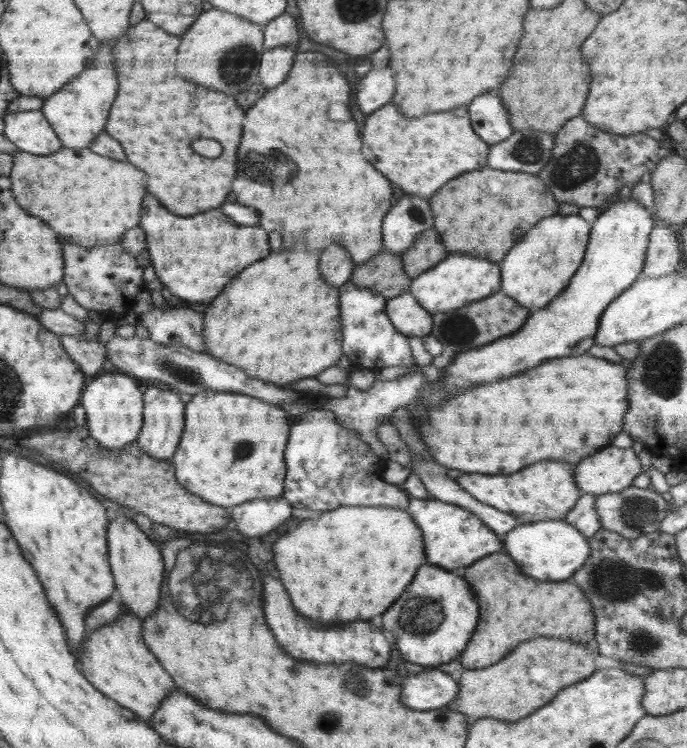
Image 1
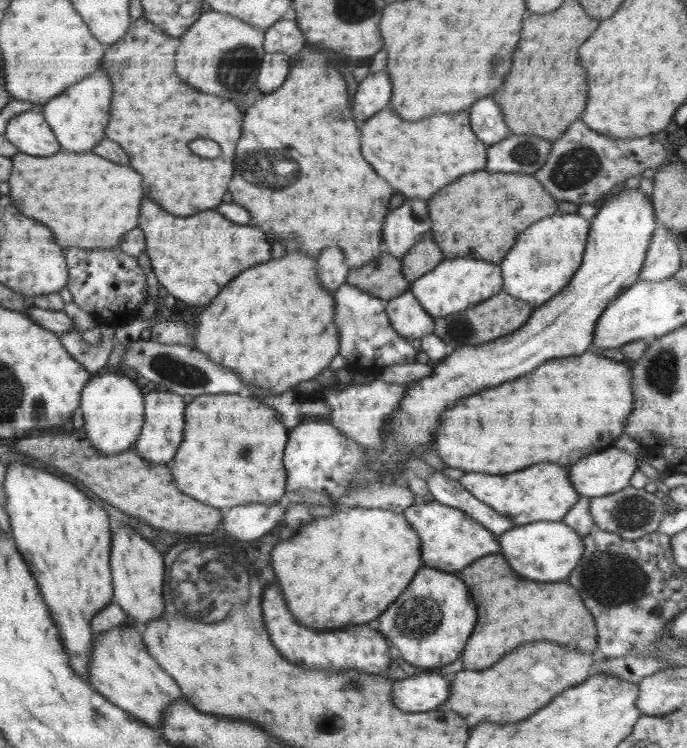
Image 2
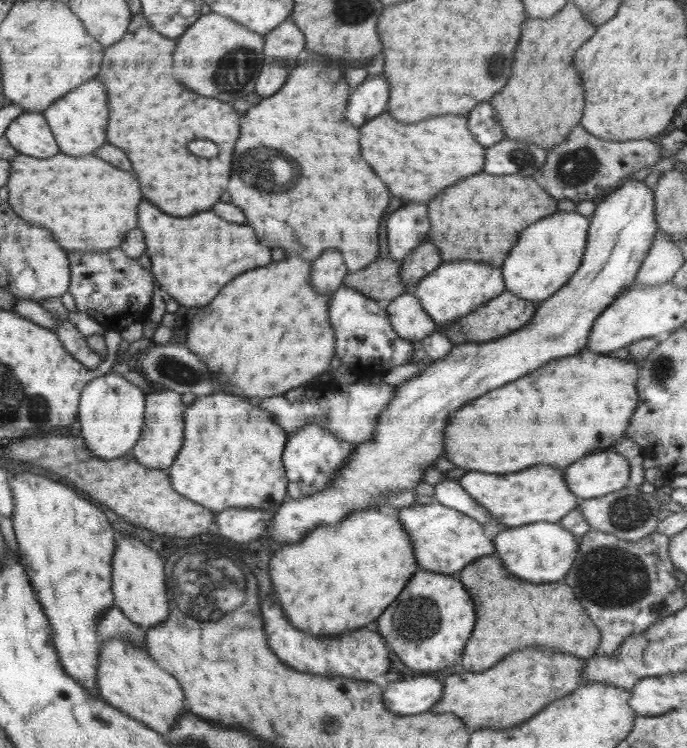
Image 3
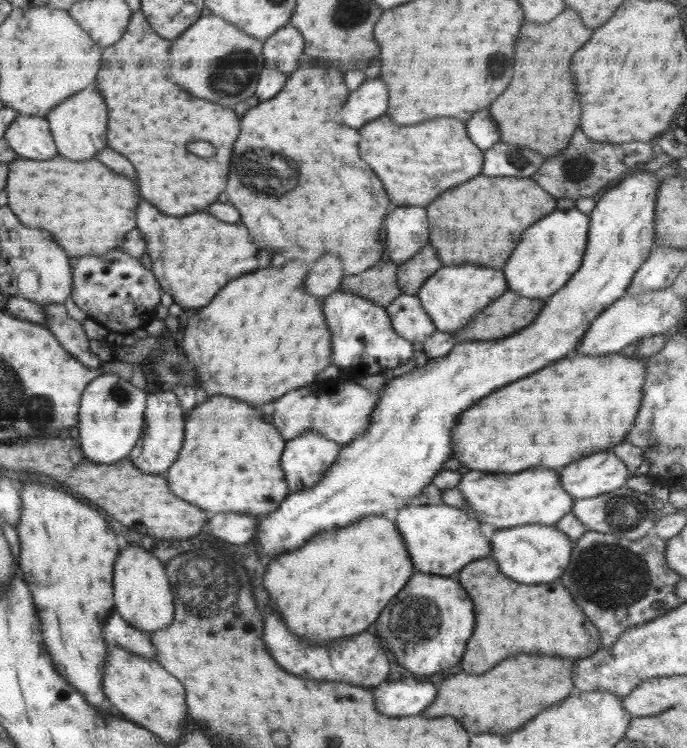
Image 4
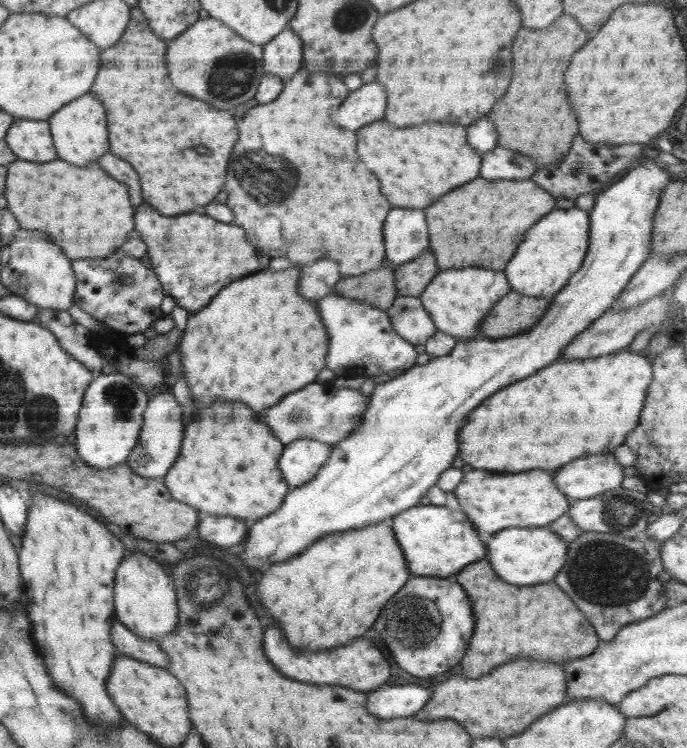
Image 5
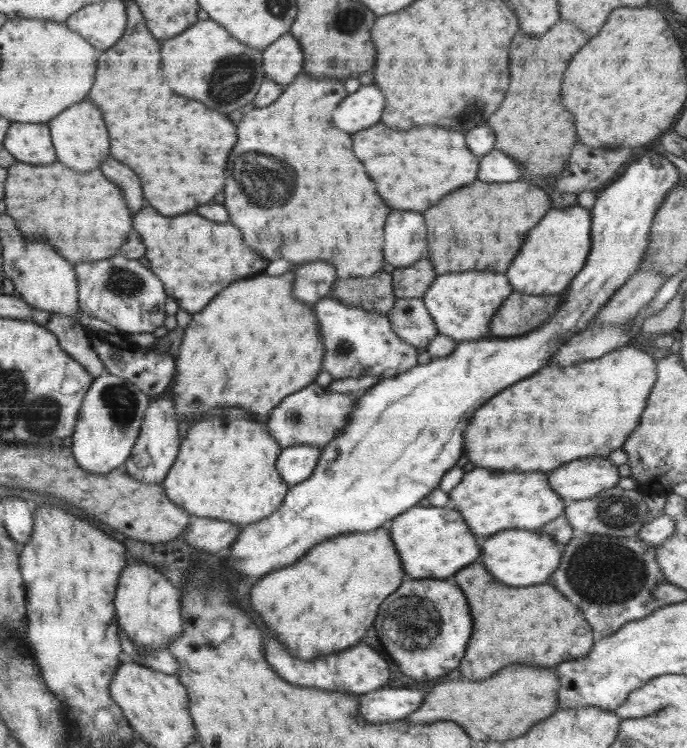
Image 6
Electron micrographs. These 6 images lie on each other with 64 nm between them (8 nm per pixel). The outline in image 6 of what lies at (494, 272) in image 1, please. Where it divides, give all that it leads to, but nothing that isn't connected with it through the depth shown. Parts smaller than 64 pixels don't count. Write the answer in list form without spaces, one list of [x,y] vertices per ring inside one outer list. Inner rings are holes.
[[[478,271],[450,272],[437,275],[421,299],[440,334],[452,337],[456,342],[473,341],[489,338],[490,319],[498,311],[500,302],[510,292],[512,286],[508,284],[508,278],[504,274]]]

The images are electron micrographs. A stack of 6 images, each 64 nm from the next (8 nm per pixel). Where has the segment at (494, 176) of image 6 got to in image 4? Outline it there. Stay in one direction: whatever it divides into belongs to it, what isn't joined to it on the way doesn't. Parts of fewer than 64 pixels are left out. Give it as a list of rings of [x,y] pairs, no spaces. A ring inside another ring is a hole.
[[[496,144],[484,152],[484,168],[486,176],[518,176],[528,178],[538,170],[546,159],[530,148],[520,148],[512,144]]]

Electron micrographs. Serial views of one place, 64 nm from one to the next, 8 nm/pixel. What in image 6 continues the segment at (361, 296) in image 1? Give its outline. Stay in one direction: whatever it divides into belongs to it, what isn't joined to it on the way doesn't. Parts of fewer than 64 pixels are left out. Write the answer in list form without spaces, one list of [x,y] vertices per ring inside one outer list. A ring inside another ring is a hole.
[[[328,296],[316,302],[314,312],[326,352],[322,369],[334,380],[365,376],[377,376],[379,380],[394,378],[418,365],[417,348],[396,335],[386,314],[366,311]]]

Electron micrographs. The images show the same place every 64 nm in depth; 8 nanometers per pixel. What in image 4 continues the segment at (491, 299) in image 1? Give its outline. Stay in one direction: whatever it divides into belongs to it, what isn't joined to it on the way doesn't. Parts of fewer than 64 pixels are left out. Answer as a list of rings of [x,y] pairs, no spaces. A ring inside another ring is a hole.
[[[506,292],[452,335],[461,342],[503,339],[532,323],[542,307],[541,299],[522,298],[516,292]]]

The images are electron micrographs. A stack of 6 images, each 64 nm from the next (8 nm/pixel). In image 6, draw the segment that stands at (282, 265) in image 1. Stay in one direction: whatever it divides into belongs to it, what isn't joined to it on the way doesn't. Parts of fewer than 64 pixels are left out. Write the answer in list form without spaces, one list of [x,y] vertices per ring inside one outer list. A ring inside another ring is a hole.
[[[294,272],[280,276],[260,274],[230,284],[204,310],[192,314],[192,319],[184,328],[183,339],[175,358],[178,375],[174,377],[175,385],[171,391],[174,393],[172,399],[178,422],[202,420],[202,414],[206,414],[210,408],[242,406],[246,410],[250,408],[258,416],[254,420],[266,423],[269,422],[270,411],[282,399],[315,382],[323,371],[324,343],[320,336],[320,325],[314,310],[308,304],[300,304],[292,298],[292,284]]]

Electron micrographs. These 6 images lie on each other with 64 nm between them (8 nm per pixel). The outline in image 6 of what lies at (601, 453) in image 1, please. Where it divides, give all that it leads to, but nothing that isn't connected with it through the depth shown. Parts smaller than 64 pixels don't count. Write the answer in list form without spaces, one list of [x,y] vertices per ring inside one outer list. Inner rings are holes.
[[[588,457],[576,459],[559,466],[548,474],[550,487],[567,501],[578,501],[608,488],[614,488],[620,482],[618,466],[608,457]]]

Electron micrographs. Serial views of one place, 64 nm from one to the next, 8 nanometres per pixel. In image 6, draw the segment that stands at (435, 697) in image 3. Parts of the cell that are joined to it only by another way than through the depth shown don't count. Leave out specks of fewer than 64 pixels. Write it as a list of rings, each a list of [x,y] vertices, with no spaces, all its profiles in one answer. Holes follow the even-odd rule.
[[[382,688],[367,692],[360,699],[360,717],[370,723],[387,723],[408,718],[424,703],[427,688]]]

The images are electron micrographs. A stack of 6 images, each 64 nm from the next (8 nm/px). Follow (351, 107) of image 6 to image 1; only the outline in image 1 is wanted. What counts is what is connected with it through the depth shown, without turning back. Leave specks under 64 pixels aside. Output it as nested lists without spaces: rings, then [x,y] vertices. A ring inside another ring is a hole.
[[[392,68],[372,70],[360,80],[358,88],[358,107],[364,114],[375,112],[391,102],[396,88]]]

